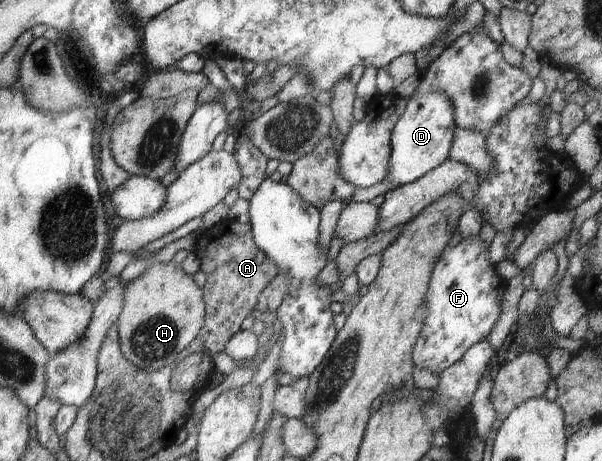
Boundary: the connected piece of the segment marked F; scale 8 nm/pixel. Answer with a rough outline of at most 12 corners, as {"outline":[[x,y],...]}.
{"outline":[[480,237],[447,247],[413,345],[438,376],[495,328],[507,279]]}

